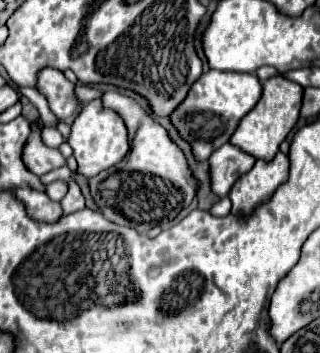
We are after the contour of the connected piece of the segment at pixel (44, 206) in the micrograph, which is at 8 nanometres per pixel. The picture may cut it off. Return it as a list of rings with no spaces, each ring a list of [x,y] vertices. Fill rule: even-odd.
[[[17,188],[17,199],[24,202],[26,212],[36,222],[56,222],[62,216],[62,208],[58,202],[52,202],[44,192],[32,190],[32,188]]]

